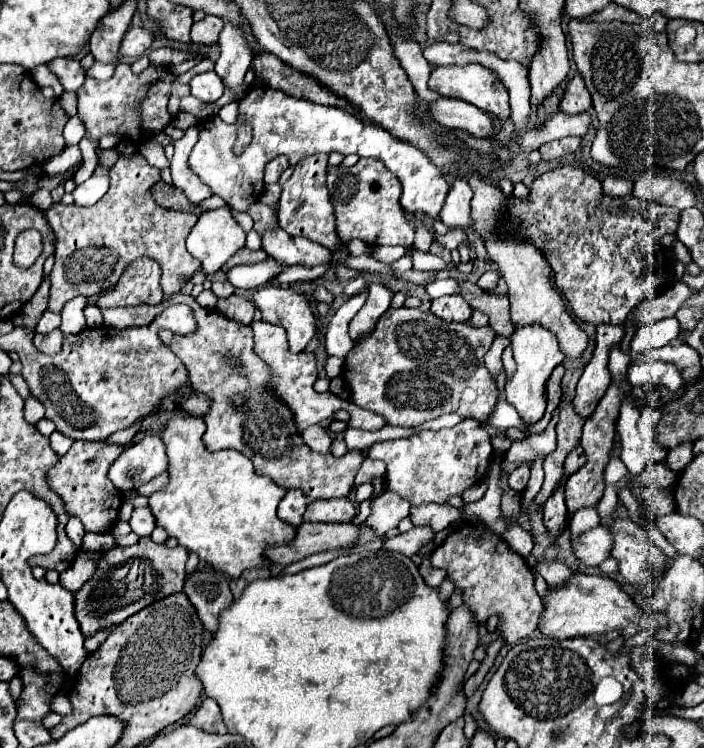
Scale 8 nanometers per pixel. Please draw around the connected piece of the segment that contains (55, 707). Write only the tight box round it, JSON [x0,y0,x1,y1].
[51,692,72,716]

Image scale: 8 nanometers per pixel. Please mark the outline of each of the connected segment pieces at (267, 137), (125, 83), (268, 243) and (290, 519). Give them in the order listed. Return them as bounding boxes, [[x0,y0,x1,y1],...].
[[188,86,448,218],[78,64,190,142],[262,226,332,268],[278,490,308,526]]

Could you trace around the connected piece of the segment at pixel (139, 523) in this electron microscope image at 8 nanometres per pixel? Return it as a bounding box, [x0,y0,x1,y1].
[128,508,156,536]

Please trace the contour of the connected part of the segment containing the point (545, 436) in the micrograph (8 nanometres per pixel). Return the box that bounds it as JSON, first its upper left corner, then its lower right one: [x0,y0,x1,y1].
[506,410,558,462]

